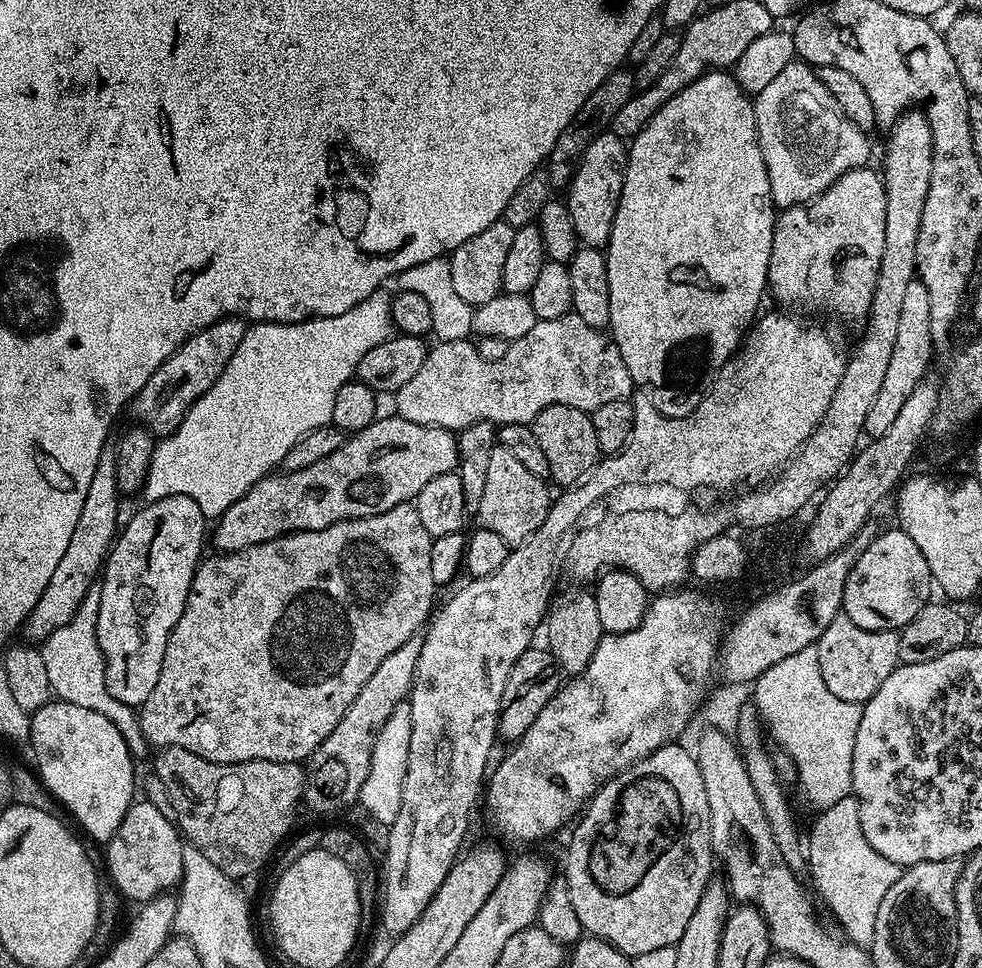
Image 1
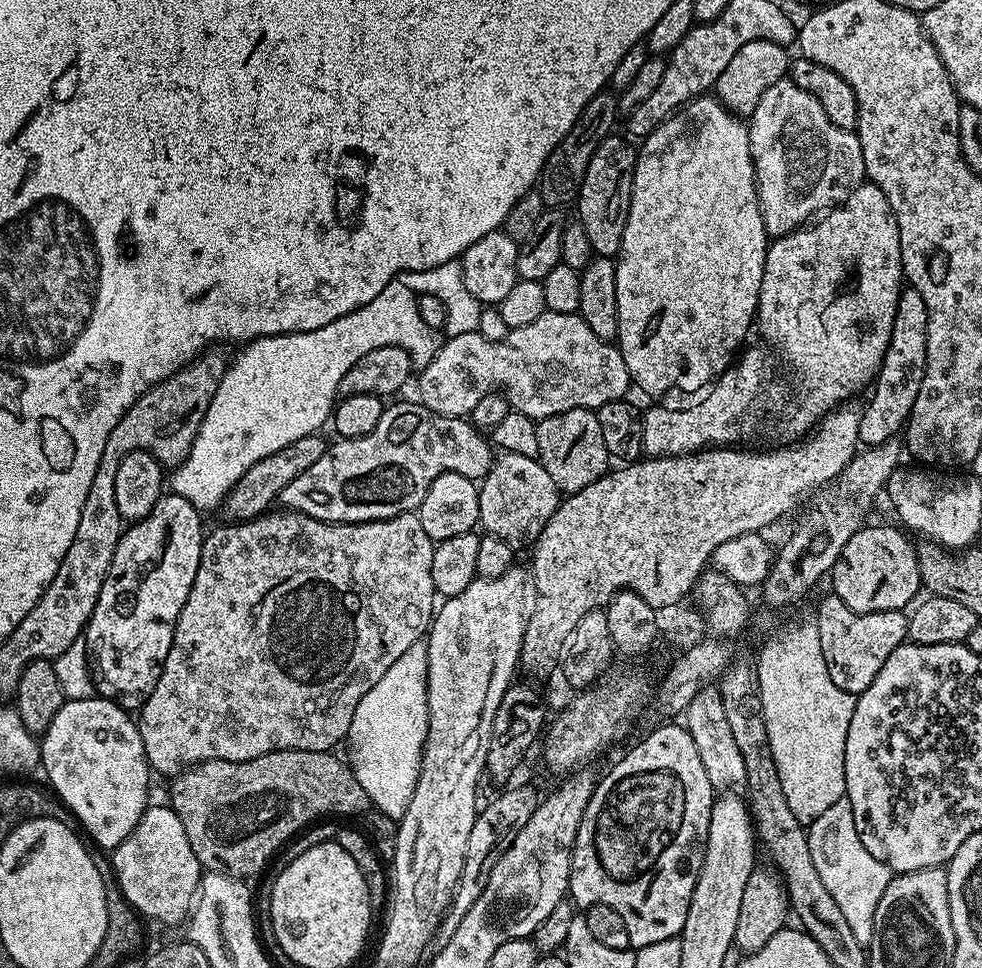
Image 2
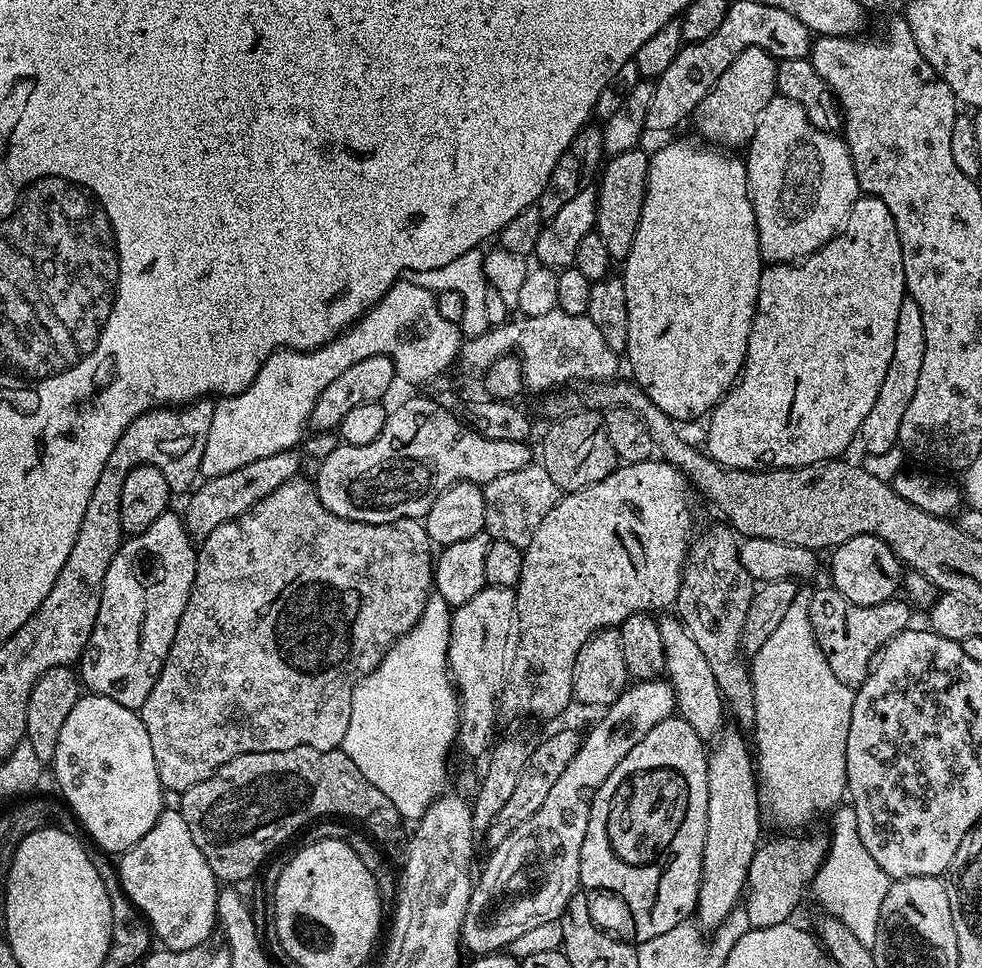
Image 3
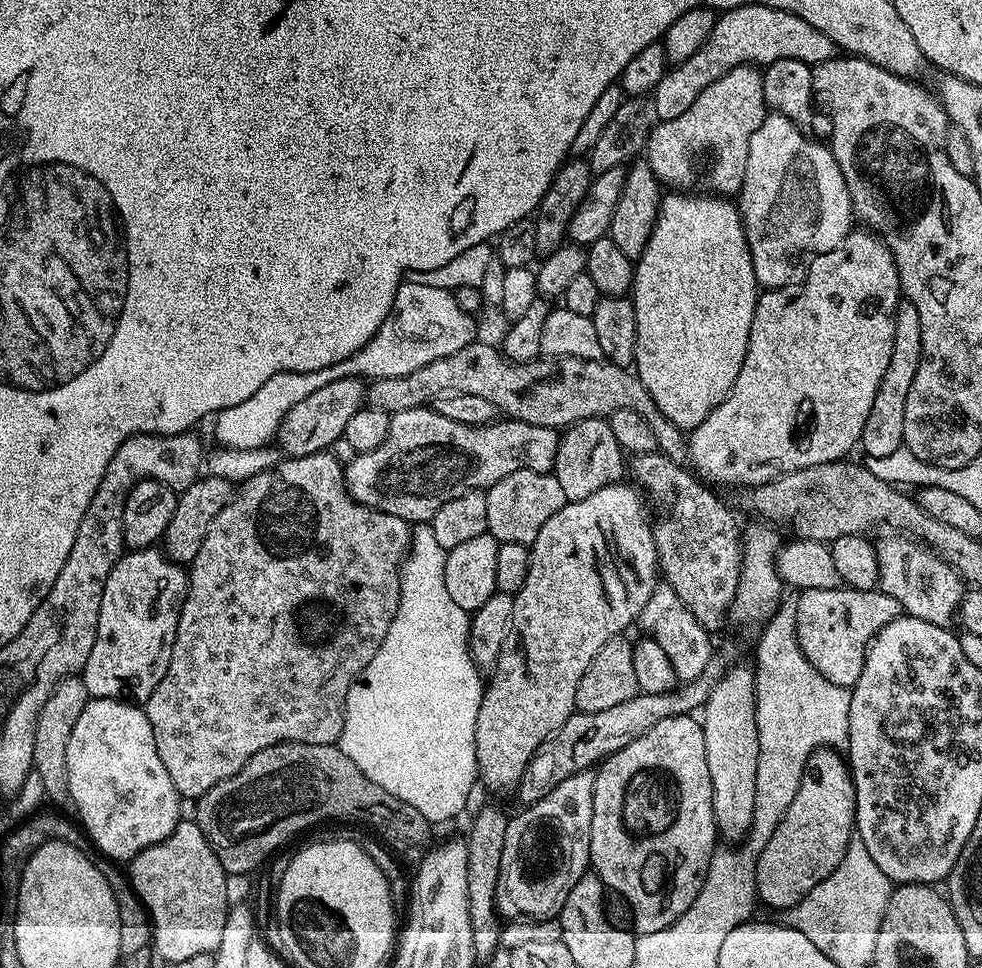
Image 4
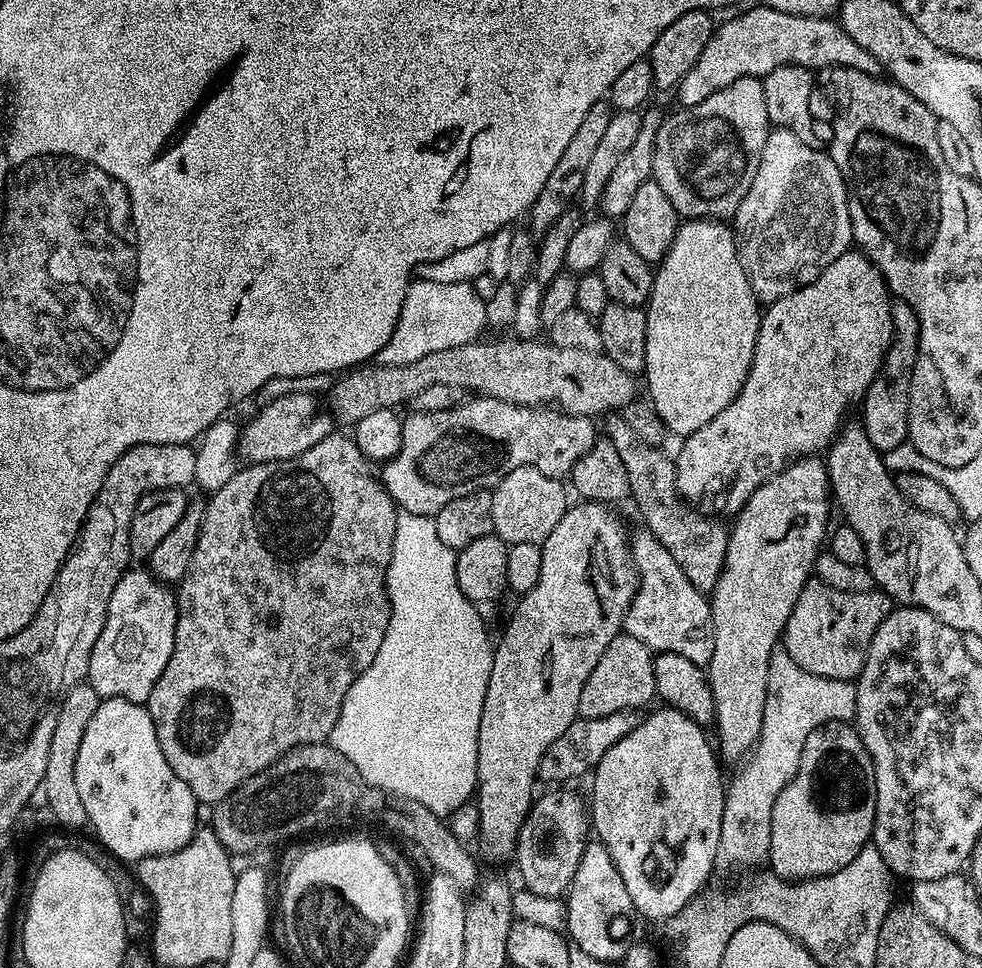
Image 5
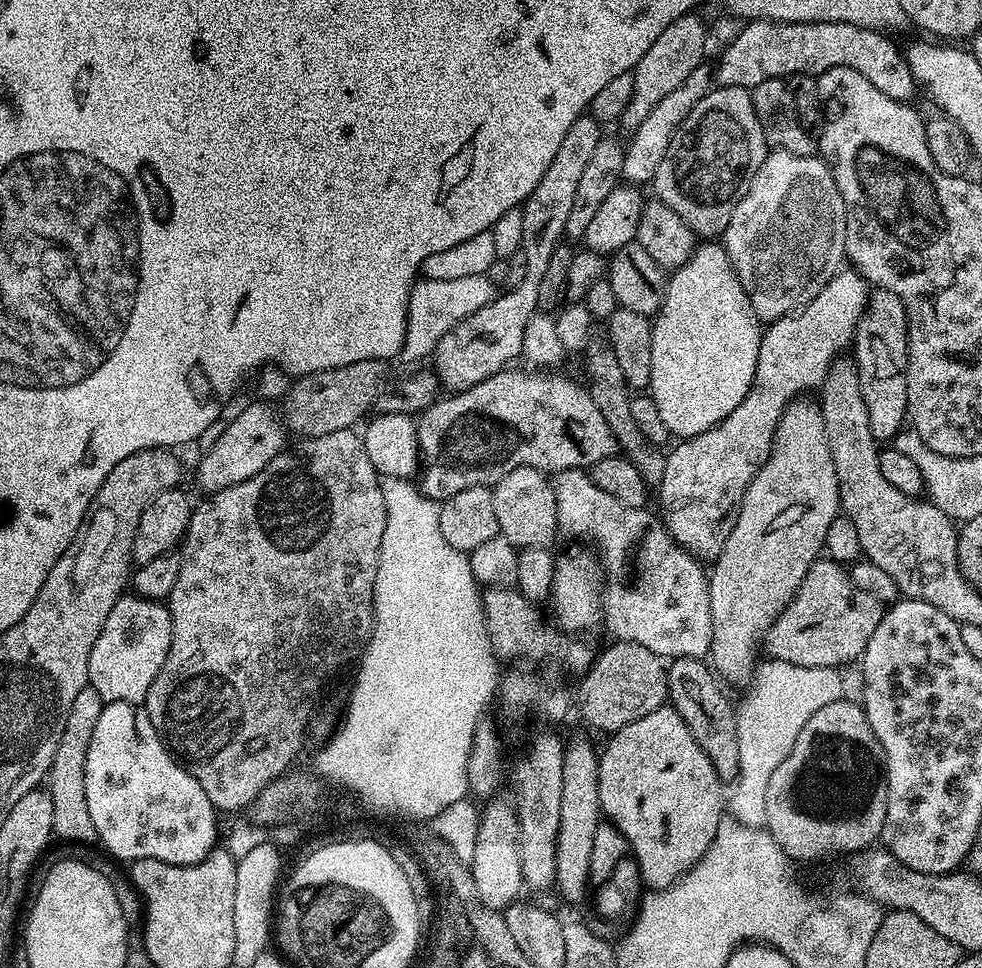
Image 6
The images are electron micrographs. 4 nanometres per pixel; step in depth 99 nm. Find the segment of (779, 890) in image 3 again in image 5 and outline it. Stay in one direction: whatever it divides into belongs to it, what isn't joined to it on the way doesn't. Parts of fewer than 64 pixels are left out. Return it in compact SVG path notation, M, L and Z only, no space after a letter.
M830 720L827 724L818 726L818 728L806 738L806 744L802 746L802 754L800 755L796 772L788 779L788 784L785 785L774 802L772 810L772 833L770 834L770 846L768 847L767 859L767 863L769 865L772 864L771 871L782 880L795 882L798 880L811 880L813 876L829 876L838 870L842 870L842 866L854 862L854 858L858 858L858 850L862 850L865 844L871 841L875 813L876 779L874 778L874 770L872 769L872 759L866 750L866 746L862 742L860 733L856 731L851 723L842 720Z

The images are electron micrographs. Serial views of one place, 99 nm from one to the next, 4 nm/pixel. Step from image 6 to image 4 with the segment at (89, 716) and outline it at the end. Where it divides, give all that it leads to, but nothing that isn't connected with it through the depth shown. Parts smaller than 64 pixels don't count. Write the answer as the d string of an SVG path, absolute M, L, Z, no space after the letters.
M79 675L68 676L54 686L50 698L46 698L46 706L42 706L38 716L32 766L42 777L45 797L56 804L65 803L68 800L66 746L70 742L70 730L74 730L74 722L78 722L78 714L82 714L82 710L86 710L89 699L83 679Z

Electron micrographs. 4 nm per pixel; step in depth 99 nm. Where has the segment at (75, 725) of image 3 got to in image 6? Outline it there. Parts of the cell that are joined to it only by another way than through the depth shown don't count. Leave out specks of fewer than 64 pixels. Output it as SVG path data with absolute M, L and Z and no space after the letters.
M105 703L102 715L98 717L98 727L94 730L94 738L90 738L90 750L86 750L86 807L89 808L90 819L94 822L97 841L120 862L141 860L145 856L146 858L158 858L167 864L201 864L218 844L218 840L216 840L218 809L210 802L210 798L206 798L206 790L202 790L202 786L198 786L198 782L184 769L184 765L169 752L168 745L154 730L147 712L138 710L135 704Z

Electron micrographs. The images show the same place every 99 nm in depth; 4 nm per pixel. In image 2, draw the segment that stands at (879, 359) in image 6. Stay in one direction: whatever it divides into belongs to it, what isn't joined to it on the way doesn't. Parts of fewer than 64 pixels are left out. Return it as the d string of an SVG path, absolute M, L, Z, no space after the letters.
M910 286L905 287L898 298L898 310L894 310L894 330L890 334L890 346L886 350L886 358L877 374L872 397L868 405L863 405L860 417L860 443L864 446L881 444L887 440L895 440L905 429L909 414L914 410L914 398L918 398L918 390L922 390L922 378L926 374L926 342L928 341L928 315L926 302L922 302L922 294Z

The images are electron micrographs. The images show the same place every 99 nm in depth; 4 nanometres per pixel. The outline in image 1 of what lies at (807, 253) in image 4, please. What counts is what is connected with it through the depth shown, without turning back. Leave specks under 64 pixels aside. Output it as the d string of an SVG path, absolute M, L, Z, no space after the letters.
M793 62L781 70L770 81L766 90L755 93L756 133L762 150L762 158L766 162L766 174L770 178L768 195L777 209L793 208L796 204L807 204L808 201L821 196L842 174L855 168L863 168L869 163L868 155L872 148L868 145L869 133L858 130L846 114L842 114L842 106L834 102L830 90L822 86L816 76L816 68L803 62Z

